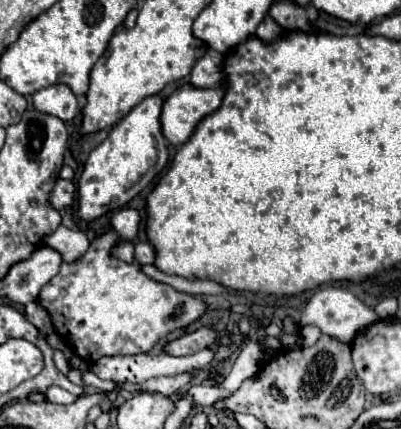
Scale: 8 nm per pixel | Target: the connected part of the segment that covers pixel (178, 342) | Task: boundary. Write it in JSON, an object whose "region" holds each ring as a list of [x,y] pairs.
{"region":[[[199,327],[197,331],[185,333],[179,339],[167,341],[163,345],[163,351],[173,357],[187,357],[187,355],[193,355],[201,349],[213,347],[217,343],[217,339],[219,339],[219,333],[213,327]]]}

